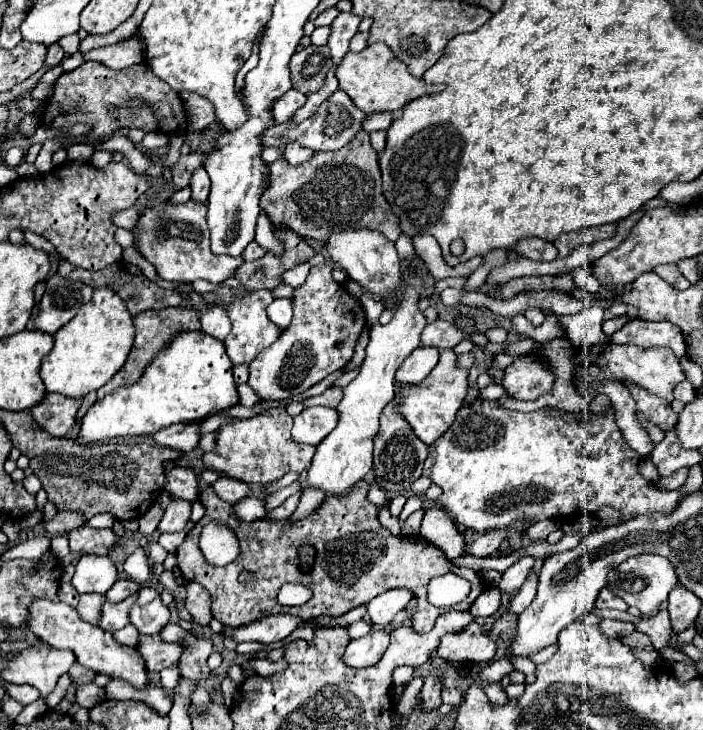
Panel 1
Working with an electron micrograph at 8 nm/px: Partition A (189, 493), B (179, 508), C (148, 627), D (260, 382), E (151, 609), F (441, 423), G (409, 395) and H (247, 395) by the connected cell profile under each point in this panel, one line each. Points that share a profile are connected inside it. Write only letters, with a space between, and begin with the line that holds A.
A
B
C E
D
F G
H

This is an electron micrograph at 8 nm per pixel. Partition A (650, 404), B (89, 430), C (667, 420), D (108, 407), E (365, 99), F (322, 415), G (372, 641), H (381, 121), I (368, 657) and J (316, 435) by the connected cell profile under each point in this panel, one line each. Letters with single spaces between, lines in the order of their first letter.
A C
B D
E
F J
G I
H

